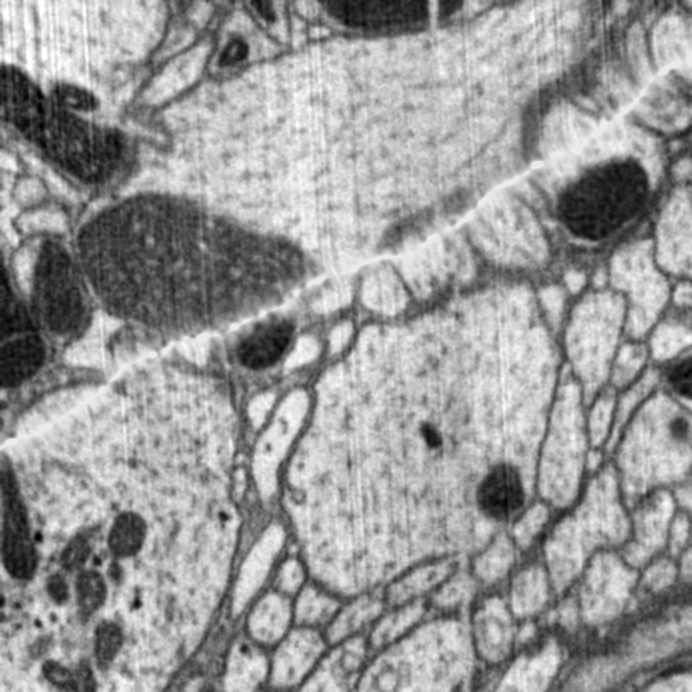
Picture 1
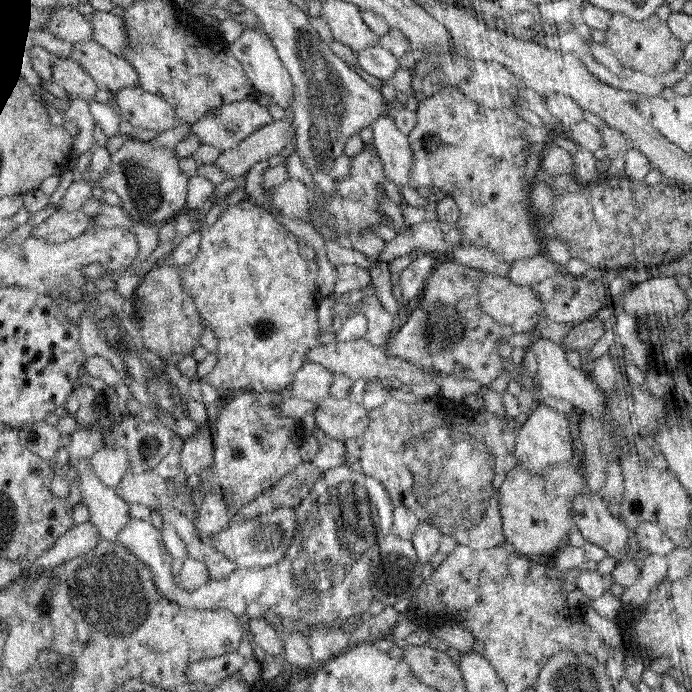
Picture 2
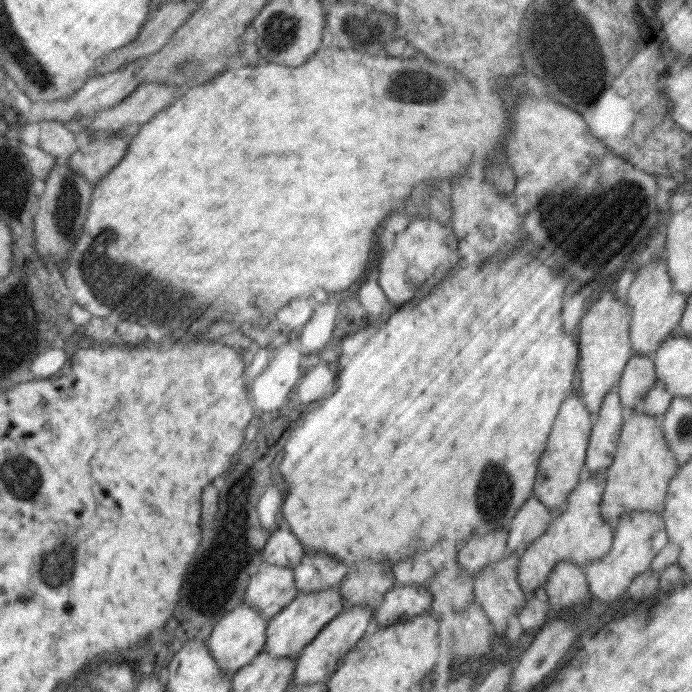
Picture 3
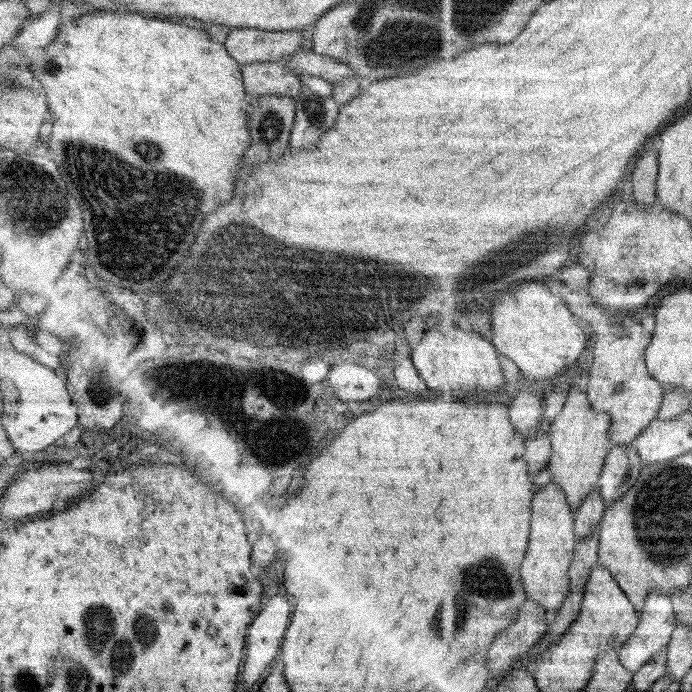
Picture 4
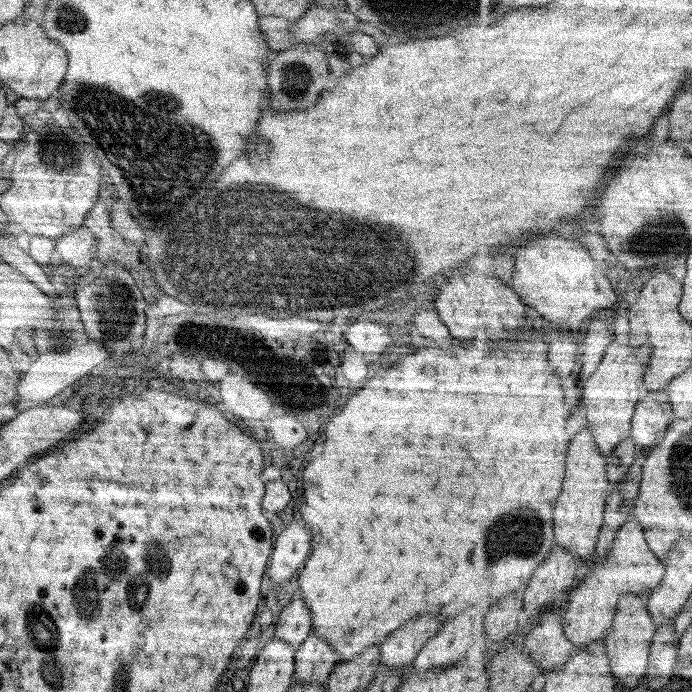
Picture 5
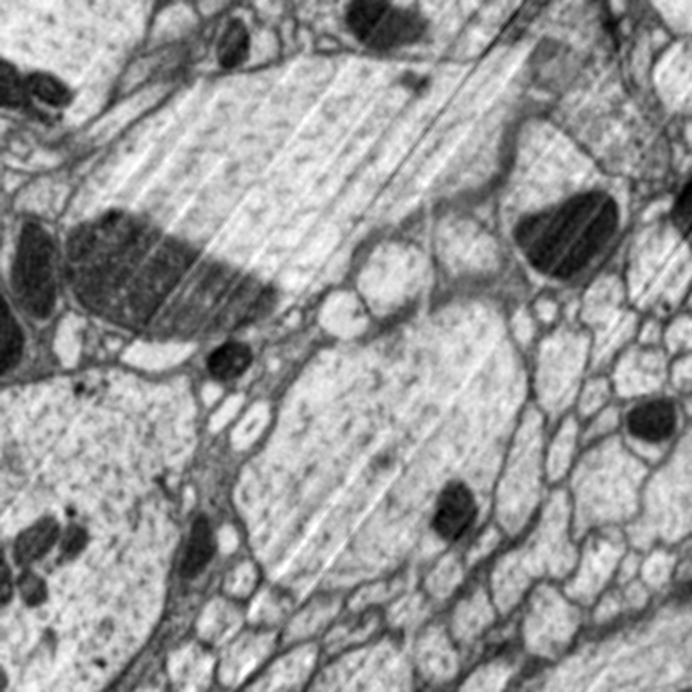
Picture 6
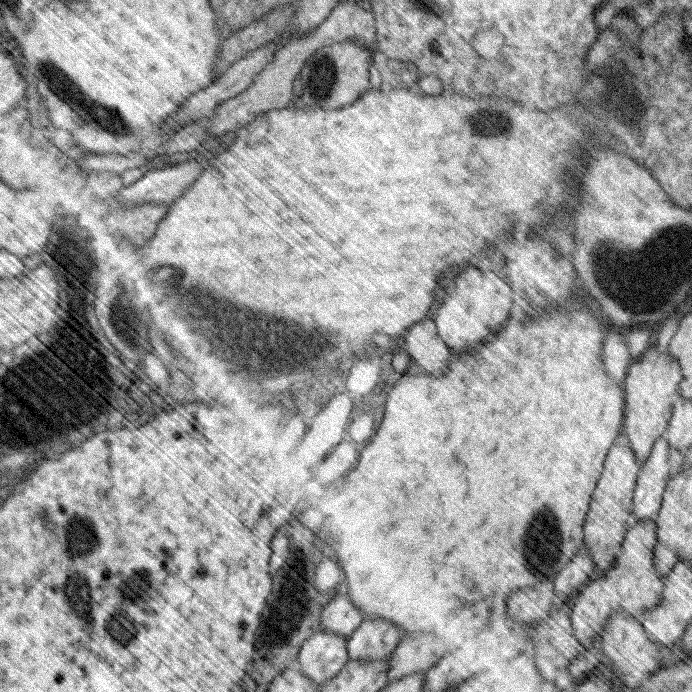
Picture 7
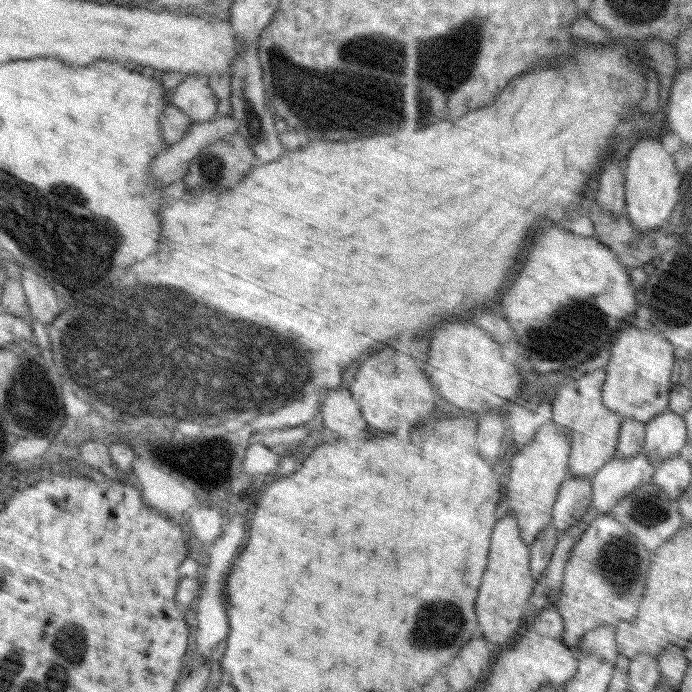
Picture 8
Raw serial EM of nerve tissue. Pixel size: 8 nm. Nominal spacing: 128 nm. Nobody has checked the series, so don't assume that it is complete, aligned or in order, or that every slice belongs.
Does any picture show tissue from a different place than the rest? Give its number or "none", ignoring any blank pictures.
2

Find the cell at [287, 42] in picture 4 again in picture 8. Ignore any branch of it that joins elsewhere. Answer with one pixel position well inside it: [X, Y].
[194, 97]

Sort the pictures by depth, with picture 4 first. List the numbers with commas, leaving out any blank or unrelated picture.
4, 5, 8, 1, 6, 7, 3

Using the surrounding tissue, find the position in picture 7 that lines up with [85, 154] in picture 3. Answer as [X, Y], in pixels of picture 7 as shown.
[130, 192]

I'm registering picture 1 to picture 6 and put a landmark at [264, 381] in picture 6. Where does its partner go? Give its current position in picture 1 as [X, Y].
[301, 356]

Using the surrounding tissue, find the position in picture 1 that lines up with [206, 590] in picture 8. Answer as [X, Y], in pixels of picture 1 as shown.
[266, 482]

